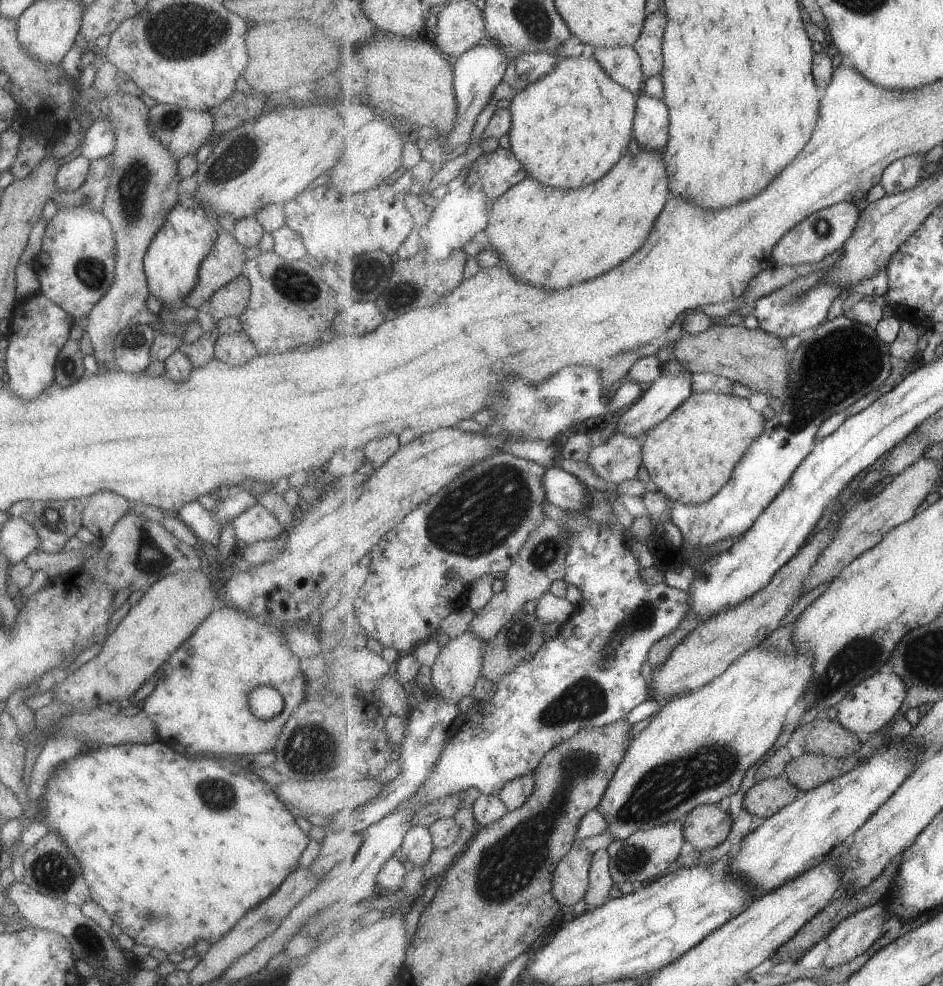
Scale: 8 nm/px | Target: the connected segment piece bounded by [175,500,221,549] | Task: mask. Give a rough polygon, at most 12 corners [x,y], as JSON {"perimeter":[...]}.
{"perimeter":[[196,500],[175,516],[199,543],[217,548],[221,526]]}

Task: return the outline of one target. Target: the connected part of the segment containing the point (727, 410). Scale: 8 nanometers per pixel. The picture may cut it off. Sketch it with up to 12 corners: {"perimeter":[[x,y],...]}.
{"perimeter":[[693,393],[643,437],[650,485],[699,506],[765,432],[747,398]]}

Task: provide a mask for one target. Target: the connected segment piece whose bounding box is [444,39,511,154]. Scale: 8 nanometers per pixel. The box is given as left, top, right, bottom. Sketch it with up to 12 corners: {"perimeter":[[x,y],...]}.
{"perimeter":[[486,39],[454,63],[457,122],[444,151],[469,143],[509,56]]}

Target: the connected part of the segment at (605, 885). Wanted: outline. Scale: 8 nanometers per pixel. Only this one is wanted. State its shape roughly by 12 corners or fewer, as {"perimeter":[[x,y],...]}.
{"perimeter":[[608,849],[594,854],[584,896],[595,909],[614,893]]}

